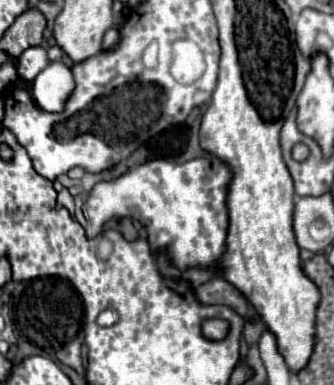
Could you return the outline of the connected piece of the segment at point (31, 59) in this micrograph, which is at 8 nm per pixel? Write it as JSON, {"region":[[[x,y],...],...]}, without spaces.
{"region":[[[31,46],[19,56],[19,66],[17,72],[23,80],[31,82],[45,66],[49,64],[47,60],[47,50],[43,46]]]}

